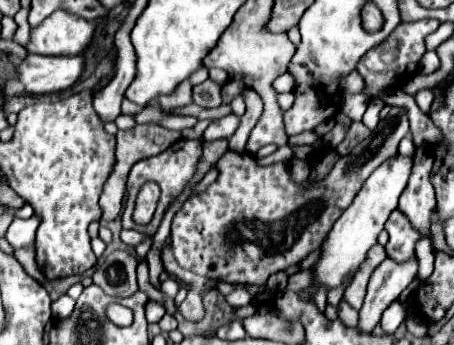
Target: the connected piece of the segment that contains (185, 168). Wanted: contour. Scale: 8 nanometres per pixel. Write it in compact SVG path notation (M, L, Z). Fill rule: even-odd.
M180 139L180 141L176 141L172 147L168 147L164 153L160 153L160 155L156 155L156 157L148 157L148 159L144 159L144 161L138 161L138 163L132 167L130 175L128 175L126 207L124 207L124 213L122 213L122 227L124 227L124 229L136 229L136 231L154 235L156 229L158 229L158 225L160 225L160 221L162 221L160 217L164 215L164 209L170 205L170 199L176 199L176 197L182 193L182 189L190 183L190 179L194 177L200 157L202 157L202 139L186 139L186 141ZM148 181L154 181L154 183L160 187L162 195L160 195L160 199L158 199L158 207L156 207L156 213L154 213L152 221L150 221L148 225L138 225L138 223L134 223L132 213L134 213L136 197L138 197L142 185L148 183Z

